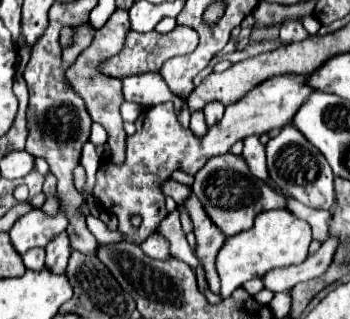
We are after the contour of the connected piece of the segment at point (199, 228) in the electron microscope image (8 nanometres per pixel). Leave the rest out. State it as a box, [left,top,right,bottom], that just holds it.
[178,192,226,294]

